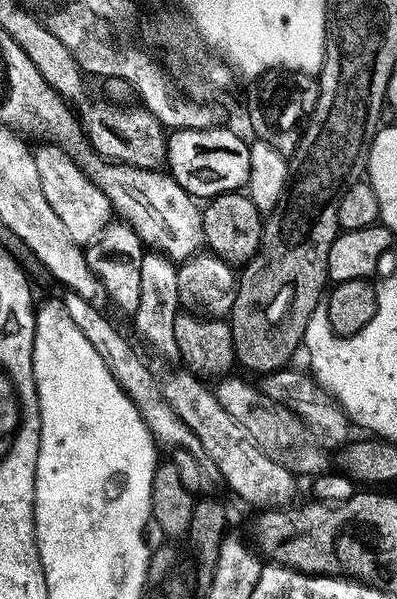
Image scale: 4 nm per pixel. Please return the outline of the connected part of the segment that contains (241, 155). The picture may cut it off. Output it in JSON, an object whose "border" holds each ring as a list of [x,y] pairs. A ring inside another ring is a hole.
{"border":[[[229,128],[173,130],[167,138],[167,170],[174,180],[198,200],[242,189],[249,181],[250,143]]]}

